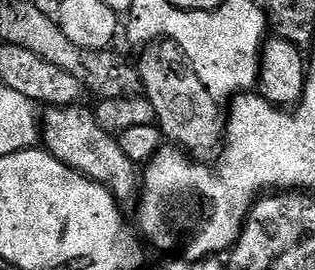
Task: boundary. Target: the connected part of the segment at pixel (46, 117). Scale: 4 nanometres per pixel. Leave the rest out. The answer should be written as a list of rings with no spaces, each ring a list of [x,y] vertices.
[[[70,104],[67,108],[49,106],[41,116],[41,140],[44,151],[49,152],[57,160],[61,160],[68,168],[81,176],[87,176],[97,184],[102,184],[112,192],[118,201],[126,202],[138,195],[139,168],[123,154],[123,146],[119,146],[114,133],[103,130],[99,126],[96,111],[92,107],[85,108],[81,104]]]

